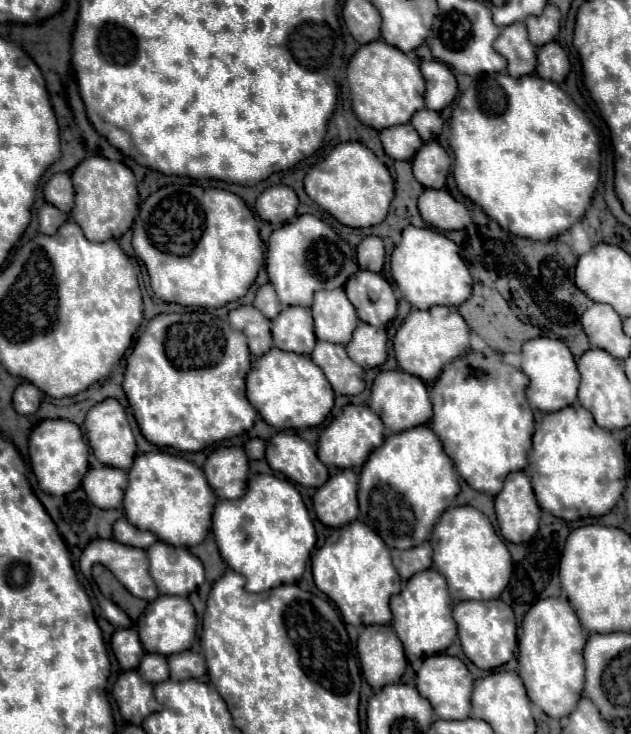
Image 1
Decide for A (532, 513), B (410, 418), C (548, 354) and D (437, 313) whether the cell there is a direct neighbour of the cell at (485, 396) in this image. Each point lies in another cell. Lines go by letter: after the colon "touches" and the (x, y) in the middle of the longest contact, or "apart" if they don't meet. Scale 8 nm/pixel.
A: touches (505, 479)
B: touches (431, 404)
C: touches (525, 389)
D: touches (446, 365)

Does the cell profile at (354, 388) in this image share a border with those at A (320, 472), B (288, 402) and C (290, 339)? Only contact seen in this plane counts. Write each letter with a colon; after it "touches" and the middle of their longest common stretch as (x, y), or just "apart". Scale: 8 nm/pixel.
A: apart
B: touches (323, 374)
C: touches (313, 348)

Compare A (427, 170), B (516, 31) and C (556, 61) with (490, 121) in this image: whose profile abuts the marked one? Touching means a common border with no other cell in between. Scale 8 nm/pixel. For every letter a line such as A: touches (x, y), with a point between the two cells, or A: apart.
A: touches (452, 162)
B: touches (518, 76)
C: touches (547, 79)

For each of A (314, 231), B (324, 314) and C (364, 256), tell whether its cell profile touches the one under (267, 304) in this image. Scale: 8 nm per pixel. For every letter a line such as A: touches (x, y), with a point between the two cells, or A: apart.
A: touches (275, 292)
B: apart
C: apart

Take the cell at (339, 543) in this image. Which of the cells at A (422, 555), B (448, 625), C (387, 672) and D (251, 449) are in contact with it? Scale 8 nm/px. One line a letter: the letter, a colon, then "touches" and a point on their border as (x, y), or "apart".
A: touches (394, 566)
B: touches (389, 603)
C: touches (376, 623)
D: apart

